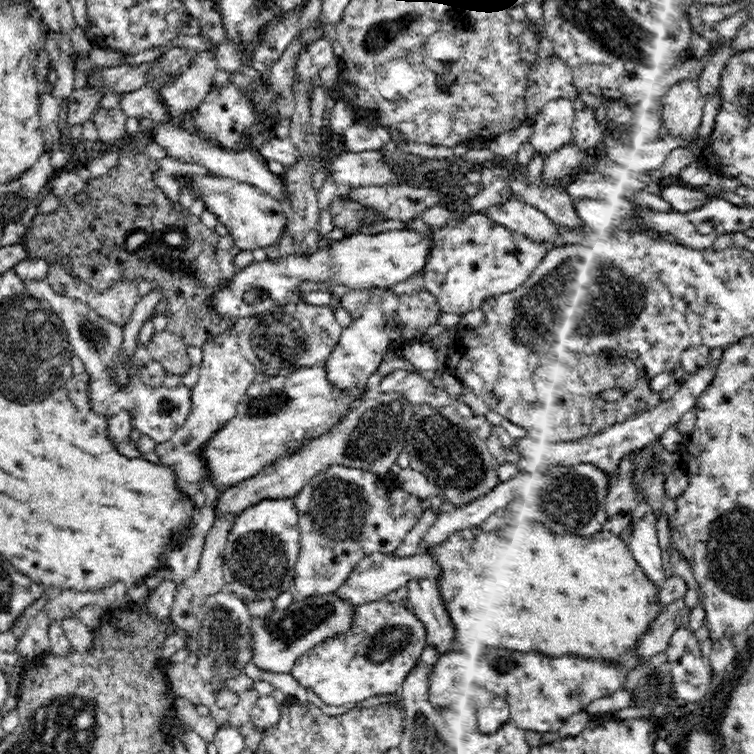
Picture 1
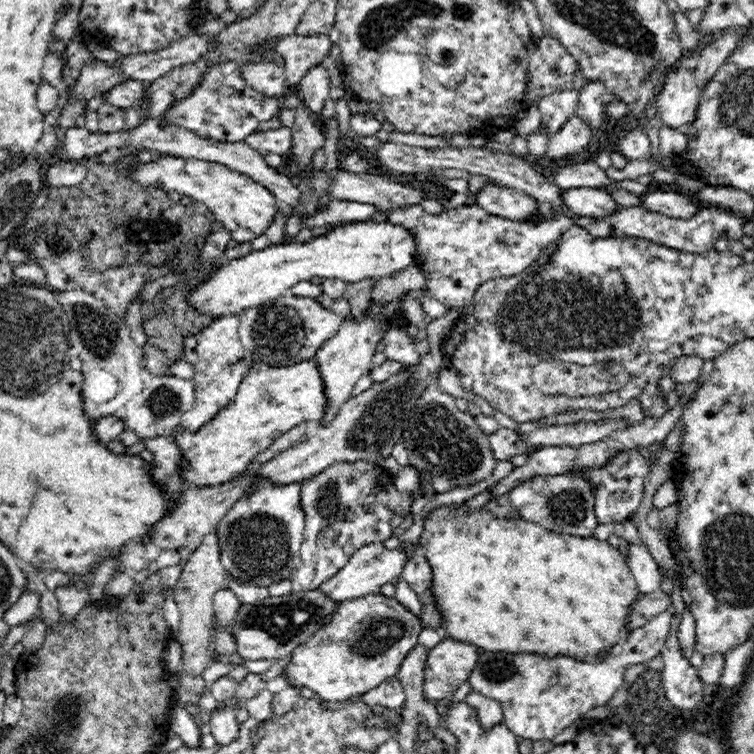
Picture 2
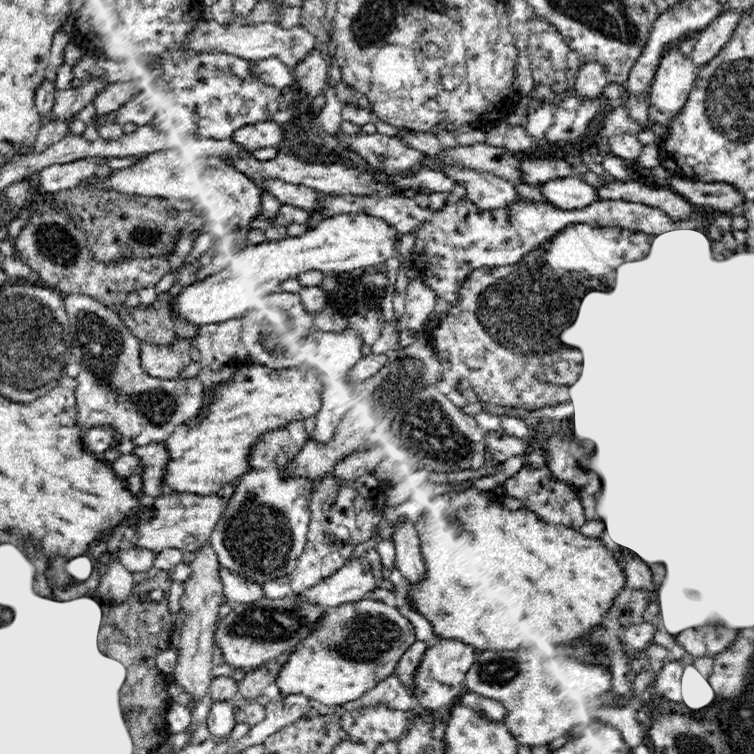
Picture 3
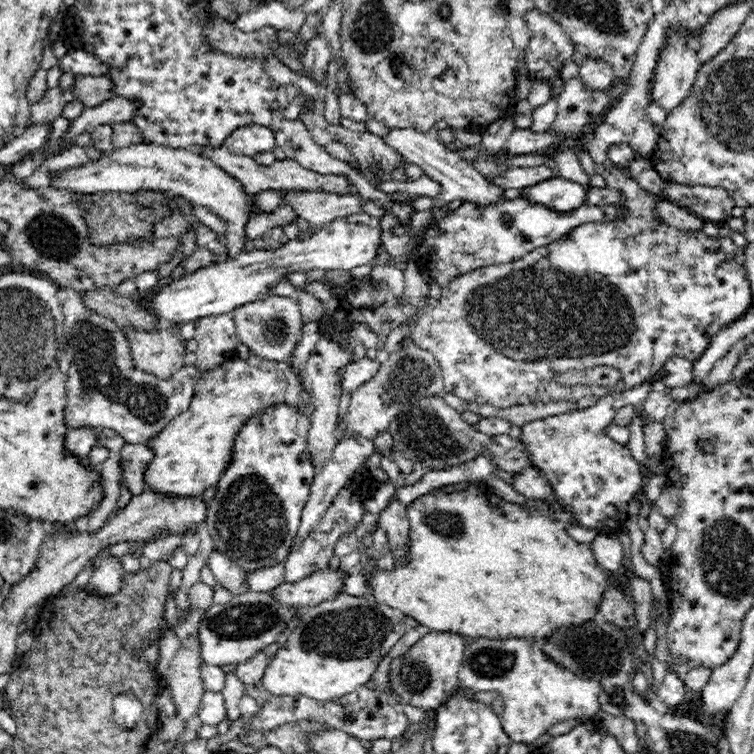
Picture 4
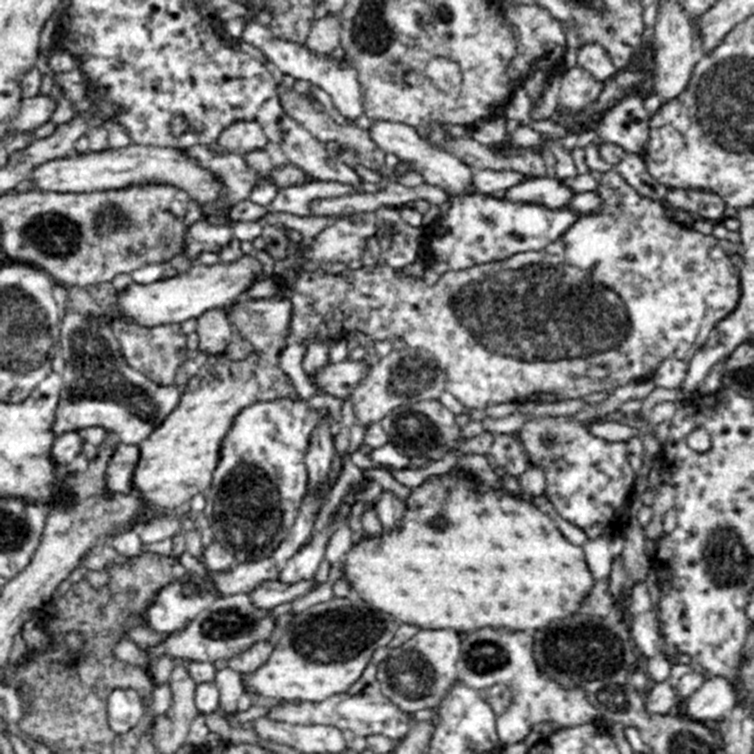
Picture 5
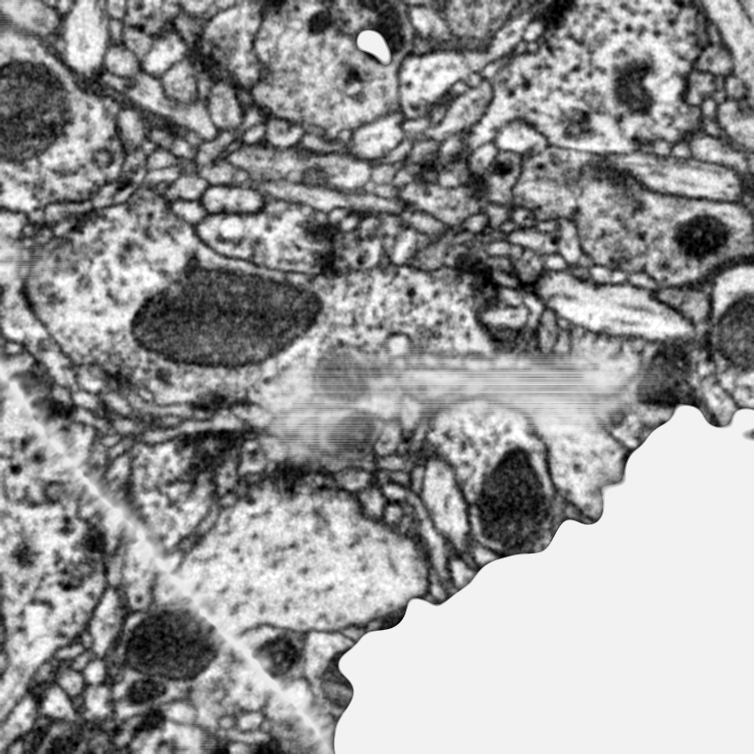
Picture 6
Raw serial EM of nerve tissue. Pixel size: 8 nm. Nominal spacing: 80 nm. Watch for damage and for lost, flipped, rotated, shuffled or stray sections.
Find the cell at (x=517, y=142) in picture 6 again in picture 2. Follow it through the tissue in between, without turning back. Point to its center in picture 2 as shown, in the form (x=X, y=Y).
(x=279, y=141)

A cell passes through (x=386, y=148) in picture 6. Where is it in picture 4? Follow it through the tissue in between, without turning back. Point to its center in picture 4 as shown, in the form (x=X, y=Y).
(x=460, y=183)

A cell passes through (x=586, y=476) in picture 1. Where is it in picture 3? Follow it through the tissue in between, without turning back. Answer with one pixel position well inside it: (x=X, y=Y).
(x=557, y=502)

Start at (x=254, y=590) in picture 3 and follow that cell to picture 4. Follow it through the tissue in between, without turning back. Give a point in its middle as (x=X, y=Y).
(x=228, y=574)

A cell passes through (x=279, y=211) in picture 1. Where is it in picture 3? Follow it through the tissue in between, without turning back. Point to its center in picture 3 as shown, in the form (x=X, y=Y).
(x=233, y=199)

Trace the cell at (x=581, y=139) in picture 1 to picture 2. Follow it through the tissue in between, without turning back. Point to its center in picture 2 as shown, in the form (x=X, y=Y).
(x=590, y=106)

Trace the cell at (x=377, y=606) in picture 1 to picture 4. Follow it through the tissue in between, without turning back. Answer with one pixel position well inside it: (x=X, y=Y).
(x=337, y=645)

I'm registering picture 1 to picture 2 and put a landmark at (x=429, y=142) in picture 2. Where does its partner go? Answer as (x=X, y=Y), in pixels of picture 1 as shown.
(x=427, y=149)

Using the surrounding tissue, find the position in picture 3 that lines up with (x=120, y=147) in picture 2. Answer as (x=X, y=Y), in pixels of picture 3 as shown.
(x=123, y=152)

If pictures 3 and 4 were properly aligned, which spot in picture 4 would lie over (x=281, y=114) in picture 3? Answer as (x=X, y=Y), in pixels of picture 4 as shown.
(x=284, y=119)

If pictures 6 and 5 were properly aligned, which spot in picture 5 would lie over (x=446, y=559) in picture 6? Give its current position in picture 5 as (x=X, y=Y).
(x=312, y=553)

